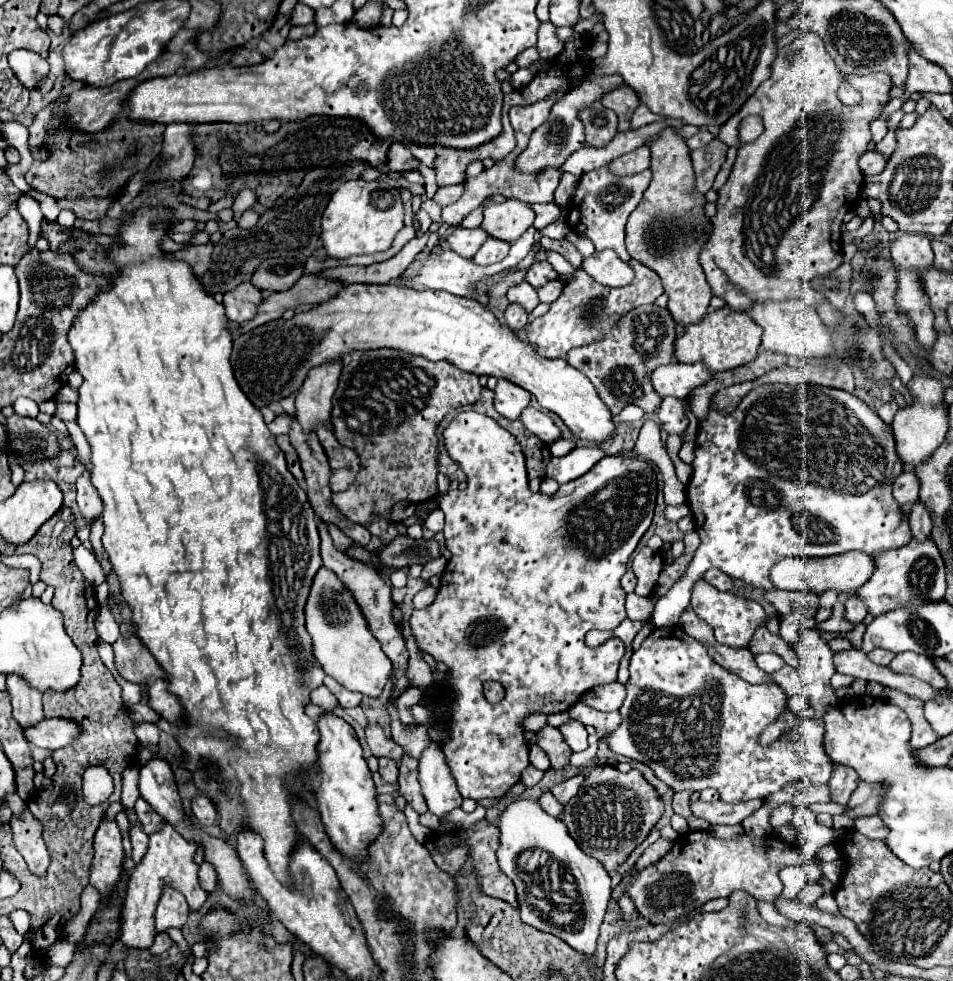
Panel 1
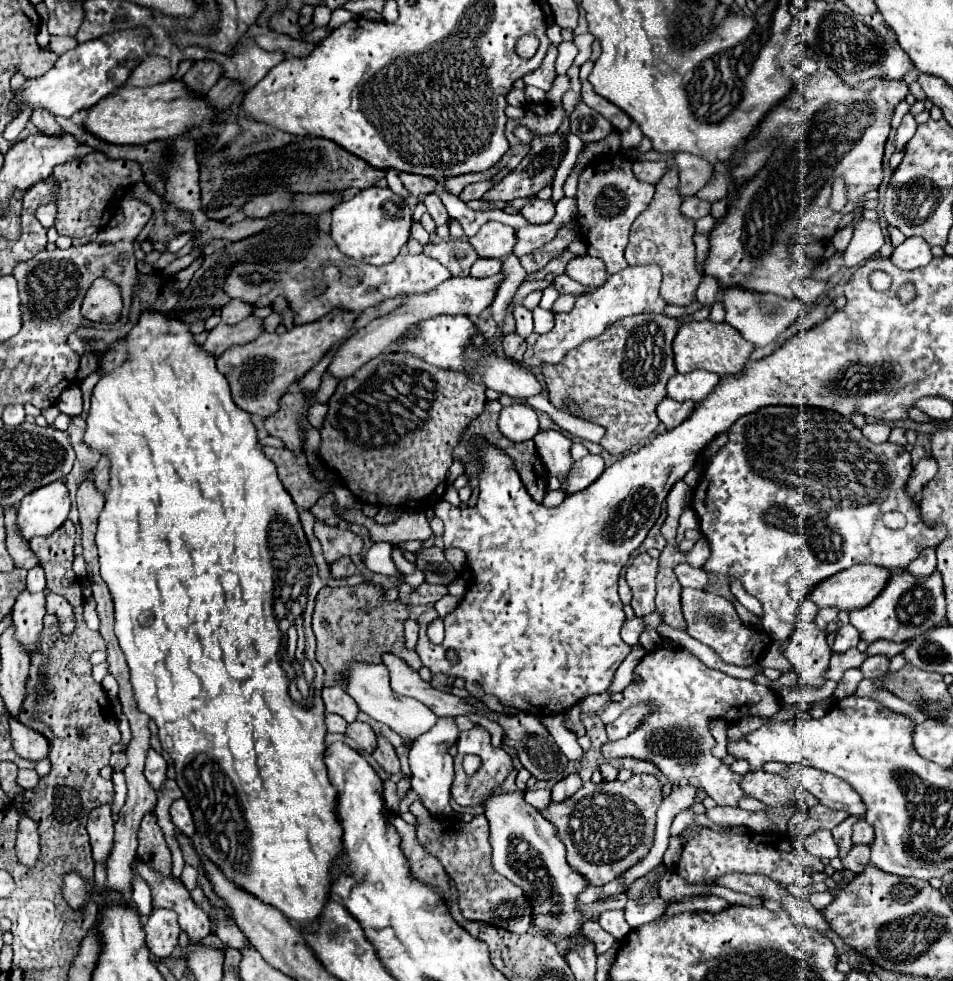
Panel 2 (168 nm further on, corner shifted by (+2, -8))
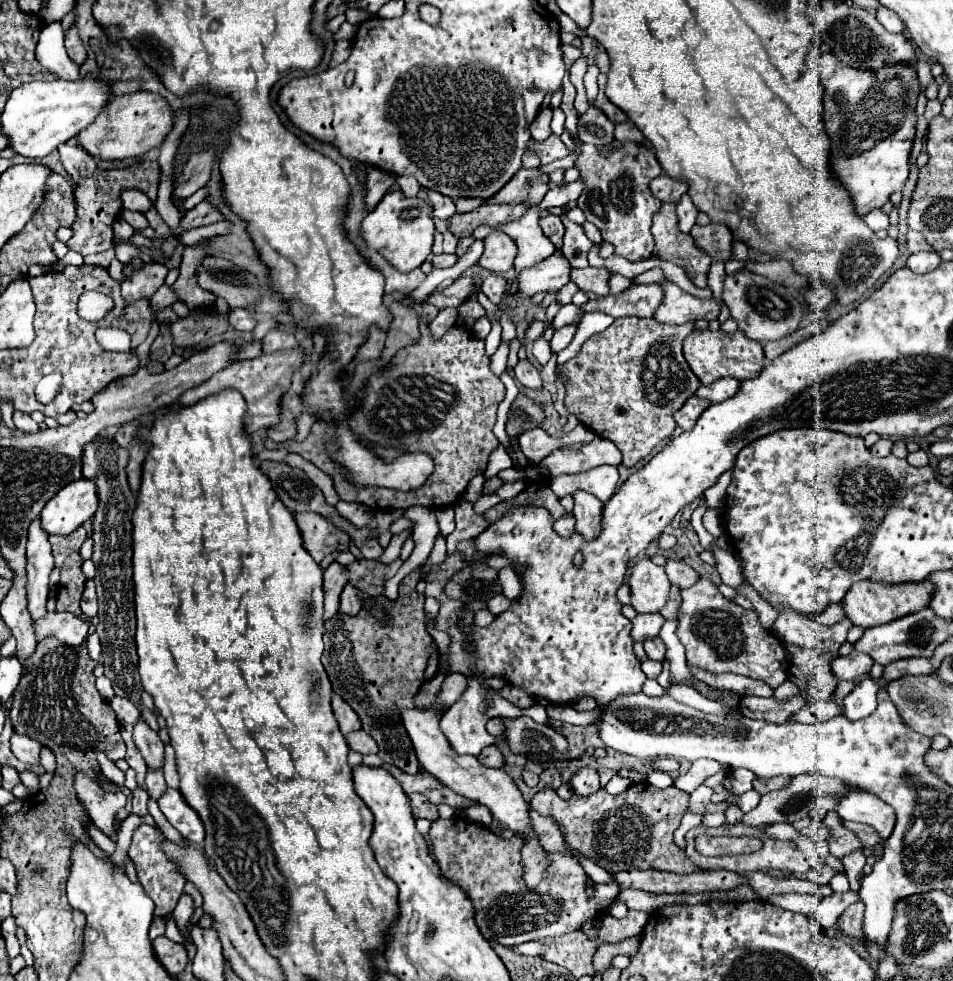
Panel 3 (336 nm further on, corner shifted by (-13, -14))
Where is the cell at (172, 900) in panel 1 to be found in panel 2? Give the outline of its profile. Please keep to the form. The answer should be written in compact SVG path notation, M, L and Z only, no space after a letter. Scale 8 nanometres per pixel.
M154 910L146 920L146 944L156 958L170 958L172 950L178 944L180 926L172 910Z

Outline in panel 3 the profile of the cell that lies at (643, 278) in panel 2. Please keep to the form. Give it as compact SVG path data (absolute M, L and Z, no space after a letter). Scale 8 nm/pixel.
M671 280L659 282L663 290L663 300L657 306L653 318L657 322L669 322L669 324L685 324L689 320L715 320L719 316L717 302L711 300L699 300L687 292L683 292L677 284Z

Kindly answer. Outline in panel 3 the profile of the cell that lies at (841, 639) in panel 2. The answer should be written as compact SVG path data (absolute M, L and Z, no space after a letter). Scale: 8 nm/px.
M853 650L849 656L839 656L831 662L831 670L837 676L837 680L855 680L863 674L867 674L873 666L873 658Z

